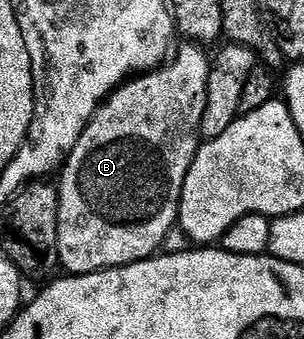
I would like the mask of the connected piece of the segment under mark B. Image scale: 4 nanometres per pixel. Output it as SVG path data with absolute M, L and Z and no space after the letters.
M184 41L175 48L174 54L159 69L149 71L143 75L135 76L123 83L101 103L94 117L86 125L78 145L68 154L68 161L62 168L58 179L60 193L60 212L58 213L58 253L60 254L60 267L68 275L89 275L95 271L109 271L112 267L125 267L143 259L151 259L163 248L166 237L177 226L180 217L180 198L182 185L186 181L186 173L194 161L196 151L202 142L200 126L202 113L206 109L206 85L208 84L208 69L210 55L203 46L191 41Z

